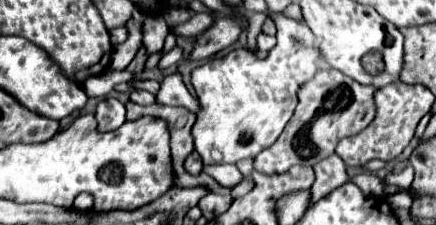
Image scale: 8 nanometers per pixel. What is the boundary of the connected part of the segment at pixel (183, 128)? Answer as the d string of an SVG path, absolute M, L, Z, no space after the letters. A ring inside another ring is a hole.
M129 101L126 104L126 120L132 121L146 115L155 115L167 121L169 133L171 133L171 153L173 153L173 173L175 173L175 185L177 187L205 187L213 193L223 193L225 189L213 181L203 171L199 175L191 175L185 171L183 163L187 155L193 151L193 139L191 139L191 127L195 123L195 113L191 113L185 107L163 107L159 103L153 103L149 107L138 107L136 103Z

